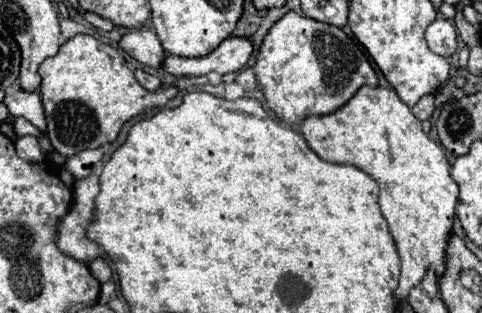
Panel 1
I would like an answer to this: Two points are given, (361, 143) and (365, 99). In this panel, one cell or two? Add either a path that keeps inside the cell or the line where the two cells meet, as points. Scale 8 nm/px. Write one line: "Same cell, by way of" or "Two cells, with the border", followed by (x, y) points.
Same cell, by way of (379, 125)

